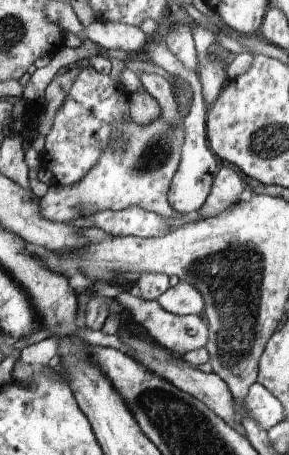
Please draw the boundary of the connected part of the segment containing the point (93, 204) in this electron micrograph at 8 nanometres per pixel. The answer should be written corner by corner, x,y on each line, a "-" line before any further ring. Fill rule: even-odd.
177,105
180,113
180,122
169,124
161,115
147,124
137,124
130,112
125,115
125,122
121,125
123,132
115,141
113,146
108,146
102,153
99,163
75,184
51,186
46,195
39,199
41,214
47,219
55,222
71,222
75,219
89,218
95,213
104,210
123,210
131,206
138,206
164,216
165,218
177,218
180,214
175,210
170,202
171,181
175,173
180,168
183,145
185,144
185,125
182,123
185,113
180,111
180,105

